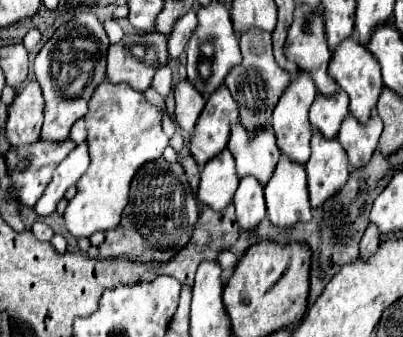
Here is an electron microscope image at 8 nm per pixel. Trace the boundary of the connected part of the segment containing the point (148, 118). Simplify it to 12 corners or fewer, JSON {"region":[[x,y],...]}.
{"region":[[104,81],[86,119],[90,167],[64,223],[120,223],[130,181],[162,157],[162,113]]}

